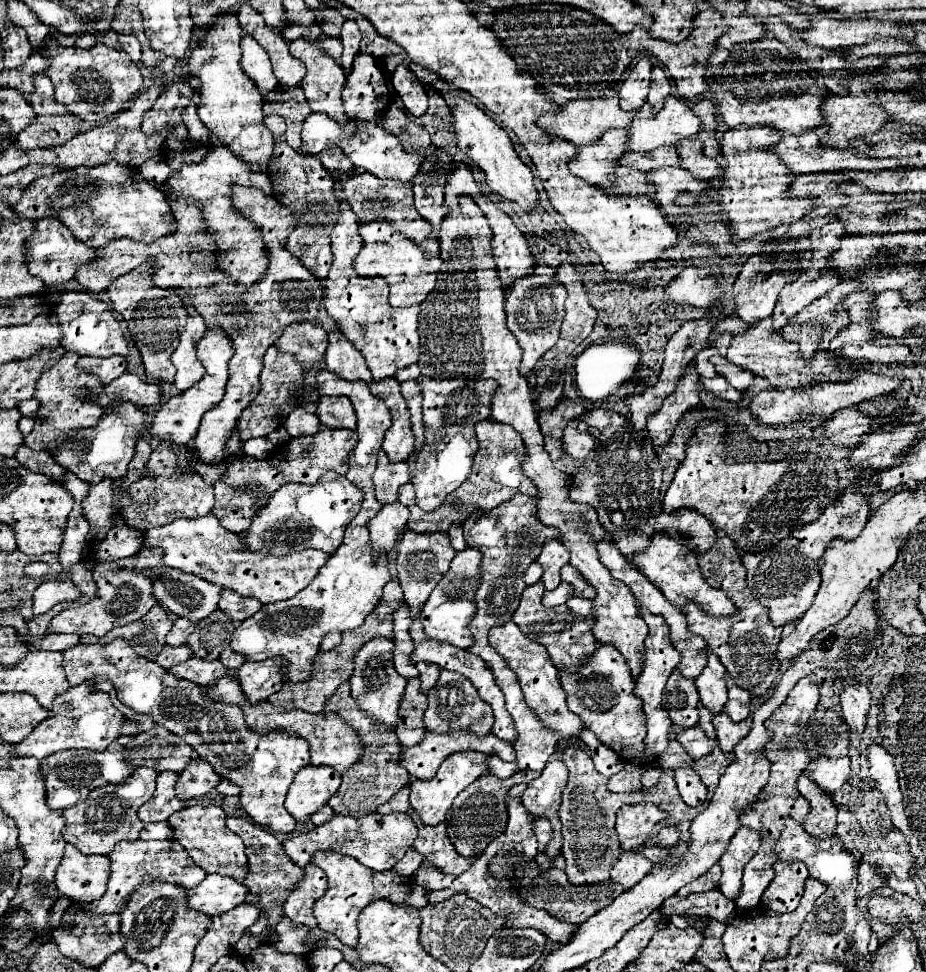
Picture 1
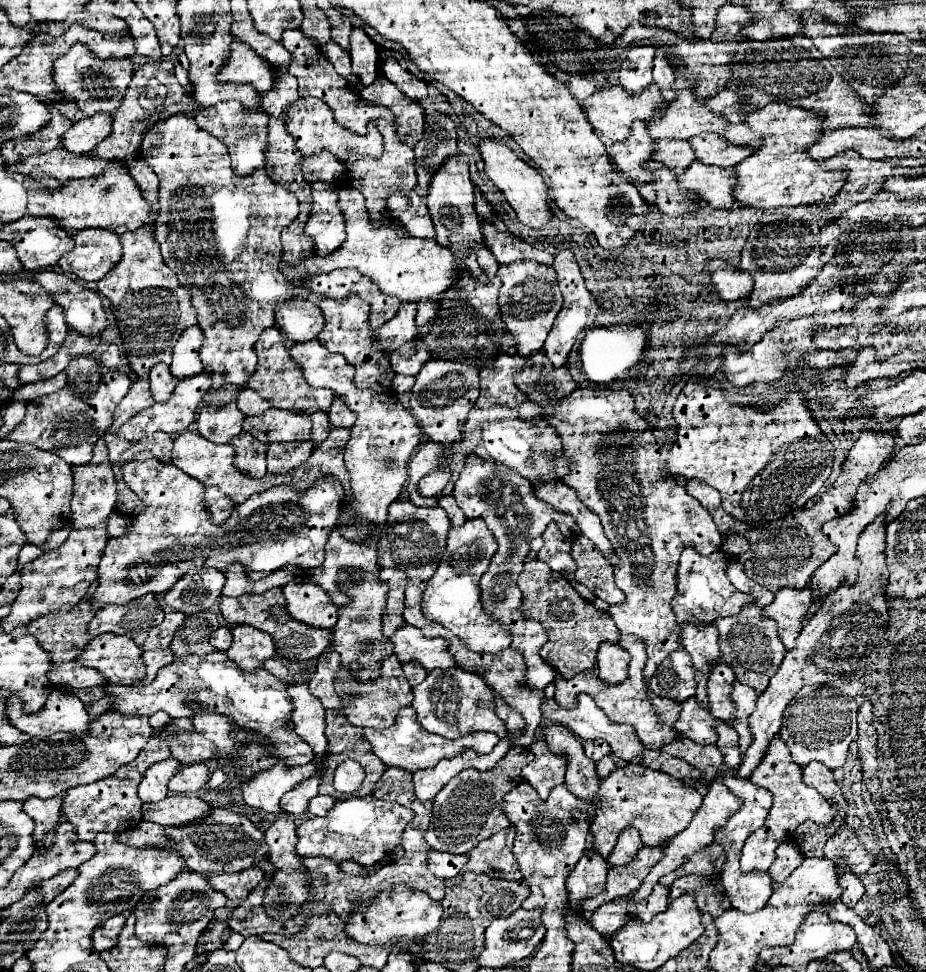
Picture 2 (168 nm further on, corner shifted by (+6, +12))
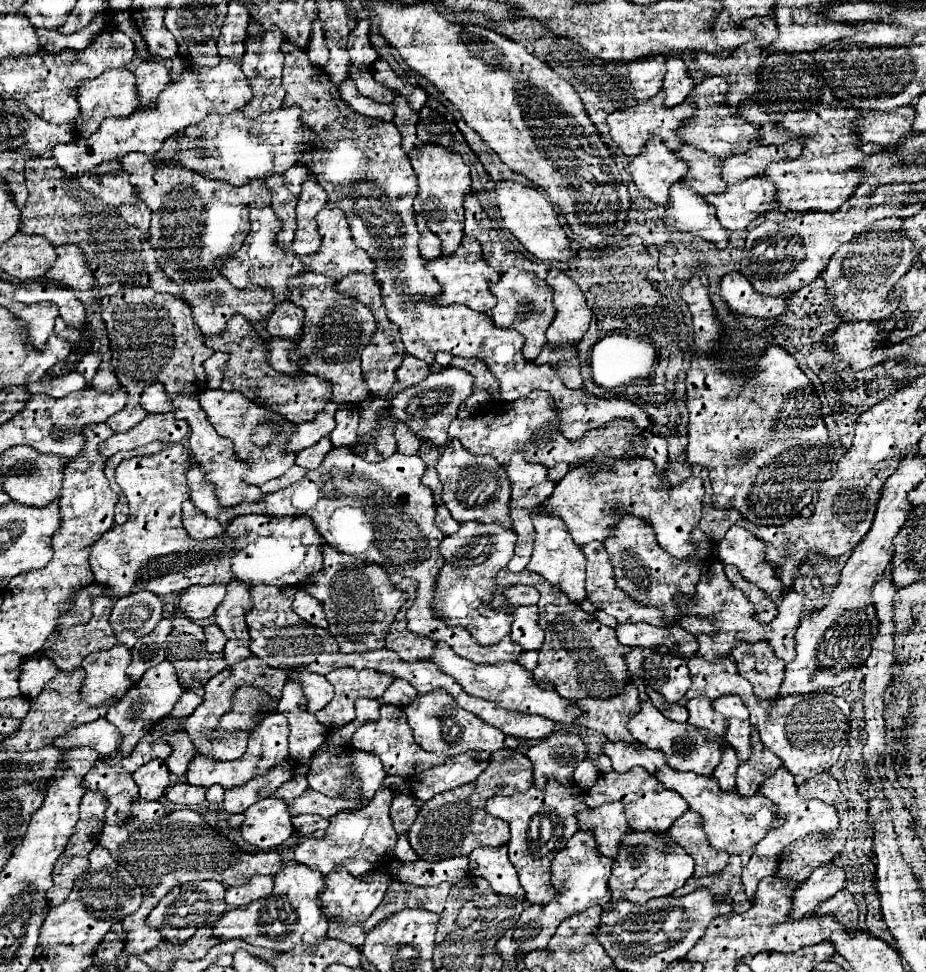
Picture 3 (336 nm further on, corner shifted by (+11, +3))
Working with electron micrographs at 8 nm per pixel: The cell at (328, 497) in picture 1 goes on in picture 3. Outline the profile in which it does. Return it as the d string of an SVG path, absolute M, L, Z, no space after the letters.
M183 443L167 445L155 455L143 455L123 461L115 469L115 481L129 503L127 523L109 529L93 543L89 553L89 565L97 583L105 583L109 589L109 599L117 601L123 595L147 589L155 595L167 595L173 591L183 591L191 585L227 585L231 579L249 585L301 585L307 577L315 575L323 567L321 557L321 535L317 533L309 517L271 517L271 515L241 515L227 525L221 537L193 541L181 523L181 503L189 499L189 485L185 485L185 465L191 465L191 453Z

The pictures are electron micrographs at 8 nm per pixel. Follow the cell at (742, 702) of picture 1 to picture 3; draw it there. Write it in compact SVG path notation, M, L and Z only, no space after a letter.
M753 731L753 753L749 761L739 765L737 793L741 793L741 797L751 797L753 793L759 793L761 781L771 777L781 765L781 759L773 755L769 749L765 749L765 745L759 739L759 733Z

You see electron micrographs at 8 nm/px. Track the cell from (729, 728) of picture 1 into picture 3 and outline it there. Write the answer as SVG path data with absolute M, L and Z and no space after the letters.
M725 745L721 763L717 765L717 769L715 769L715 773L713 773L713 777L717 779L717 783L721 785L721 789L735 789L737 765L739 765L739 759L737 759L735 751L733 751L729 745Z

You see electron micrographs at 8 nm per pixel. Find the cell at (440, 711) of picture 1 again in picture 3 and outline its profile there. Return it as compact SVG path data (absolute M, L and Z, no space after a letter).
M433 691L423 697L417 697L409 707L405 707L409 725L413 729L413 737L417 745L421 745L425 751L439 753L439 755L461 755L465 751L487 751L495 753L497 749L503 747L505 735L501 729L481 721L477 715L457 707L453 703L453 697L445 691Z

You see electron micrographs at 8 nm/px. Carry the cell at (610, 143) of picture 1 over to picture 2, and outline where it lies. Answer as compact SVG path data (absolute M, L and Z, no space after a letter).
M634 122L630 136L624 142L616 142L608 148L608 158L614 170L628 176L632 182L650 182L652 176L644 172L642 164L650 160L652 150L654 138L646 134L646 122Z

